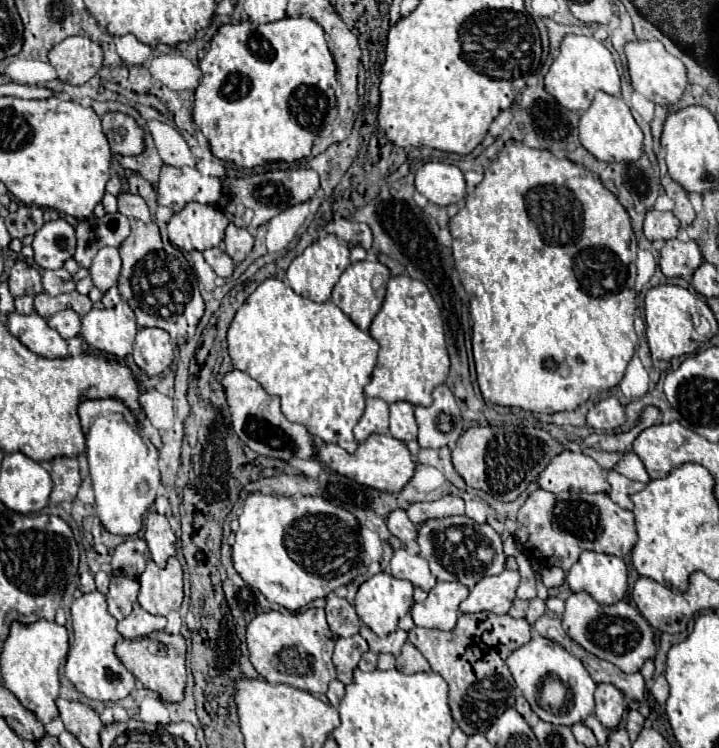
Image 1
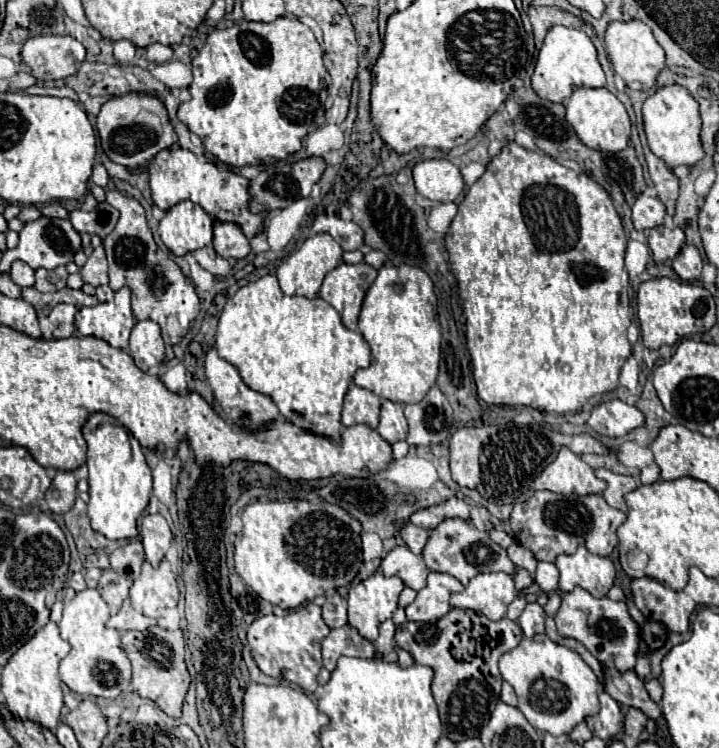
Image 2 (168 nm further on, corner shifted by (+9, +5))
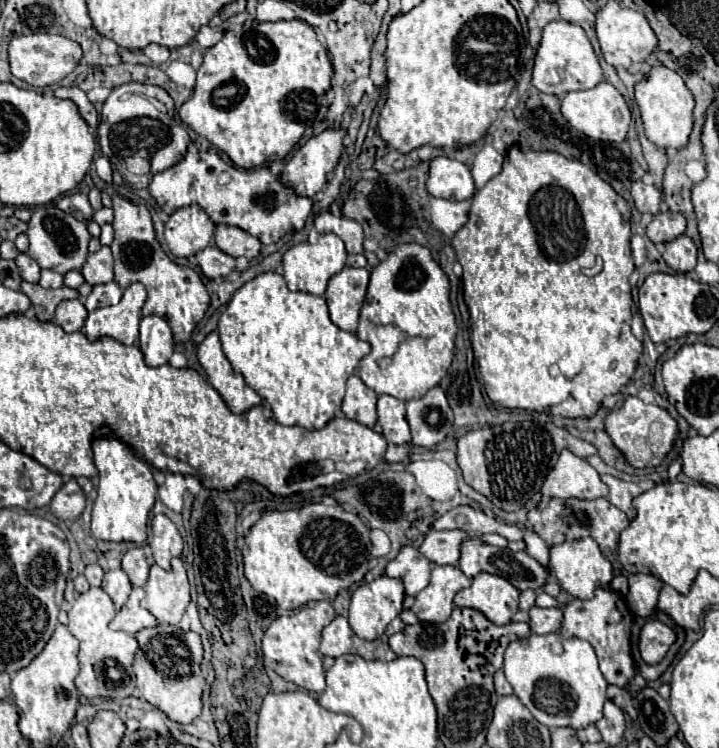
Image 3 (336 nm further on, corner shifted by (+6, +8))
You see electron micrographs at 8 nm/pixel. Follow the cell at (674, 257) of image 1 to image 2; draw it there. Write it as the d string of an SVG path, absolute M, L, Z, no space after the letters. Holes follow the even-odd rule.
M652 227L648 233L648 245L652 249L654 261L662 263L666 259L674 259L678 251L684 247L684 231L680 227Z

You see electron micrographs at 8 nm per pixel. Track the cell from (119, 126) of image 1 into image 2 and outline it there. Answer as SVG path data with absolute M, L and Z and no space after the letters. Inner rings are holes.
M128 93L122 97L108 99L100 109L96 129L100 145L106 151L108 159L126 167L130 173L140 173L160 151L172 147L178 141L178 135L170 125L164 103L148 93Z

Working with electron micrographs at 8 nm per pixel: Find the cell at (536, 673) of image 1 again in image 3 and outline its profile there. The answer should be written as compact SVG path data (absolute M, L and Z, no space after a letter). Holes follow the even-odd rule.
M559 632L545 636L531 634L525 640L515 640L505 650L503 672L515 696L549 728L581 730L603 716L607 682L599 672L595 650L587 640L563 638Z

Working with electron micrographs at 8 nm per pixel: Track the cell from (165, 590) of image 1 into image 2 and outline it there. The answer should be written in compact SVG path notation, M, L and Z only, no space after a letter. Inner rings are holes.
M164 559L158 569L148 561L142 565L142 575L130 587L130 599L136 611L146 617L158 619L164 609L178 605L178 583L176 575L170 569L170 563Z

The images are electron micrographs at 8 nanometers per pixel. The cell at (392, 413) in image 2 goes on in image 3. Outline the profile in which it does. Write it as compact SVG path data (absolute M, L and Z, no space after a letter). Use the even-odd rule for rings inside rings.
M379 396L377 414L379 424L383 426L383 436L389 444L405 444L411 440L403 400L397 400L393 396Z

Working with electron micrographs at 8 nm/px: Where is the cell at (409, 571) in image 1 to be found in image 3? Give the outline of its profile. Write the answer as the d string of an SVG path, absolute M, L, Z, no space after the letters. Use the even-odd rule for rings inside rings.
M403 546L401 552L387 564L387 576L399 578L405 584L405 594L417 596L427 584L431 562L413 546Z

